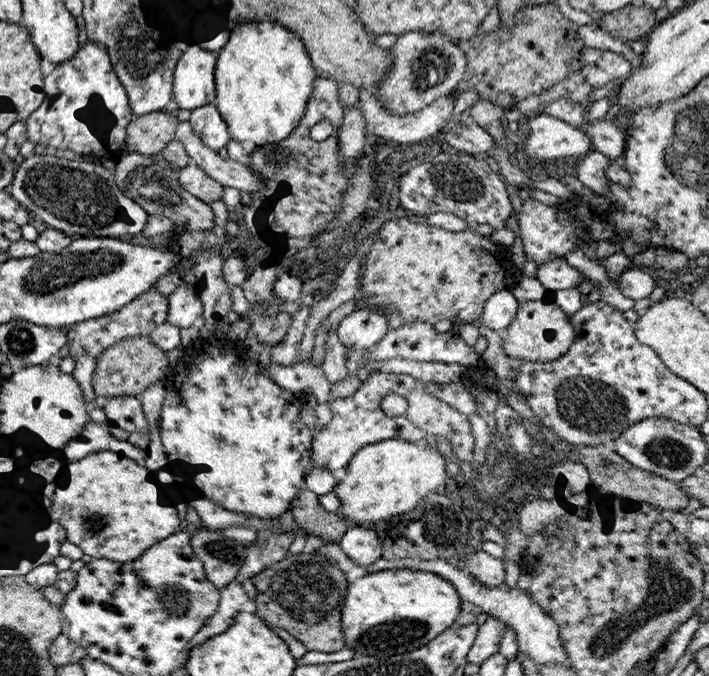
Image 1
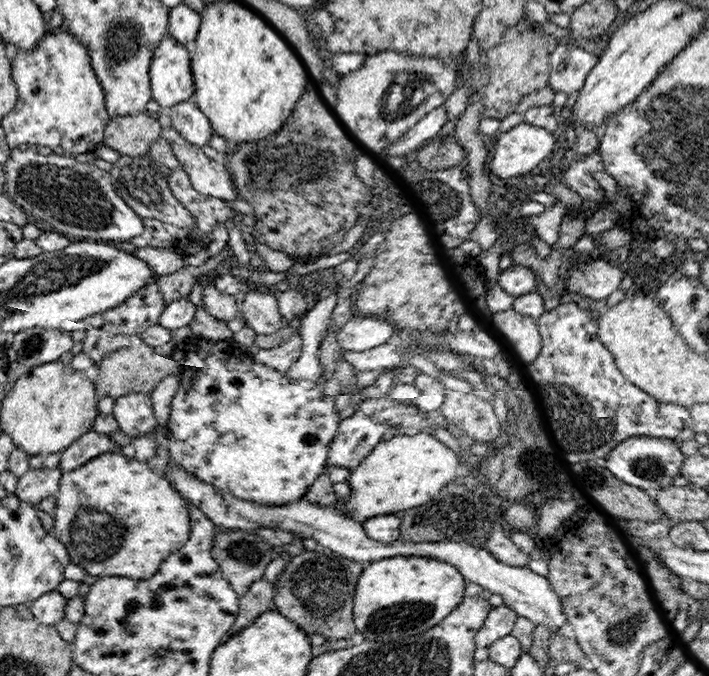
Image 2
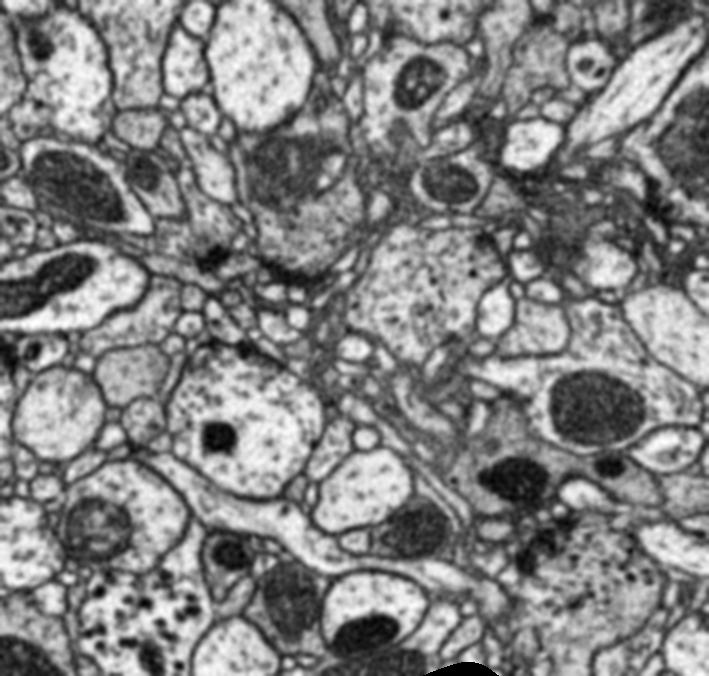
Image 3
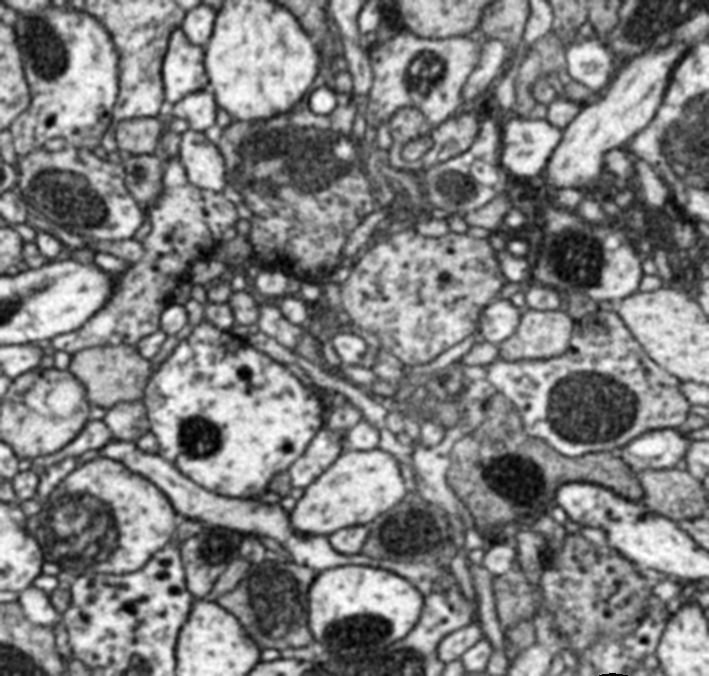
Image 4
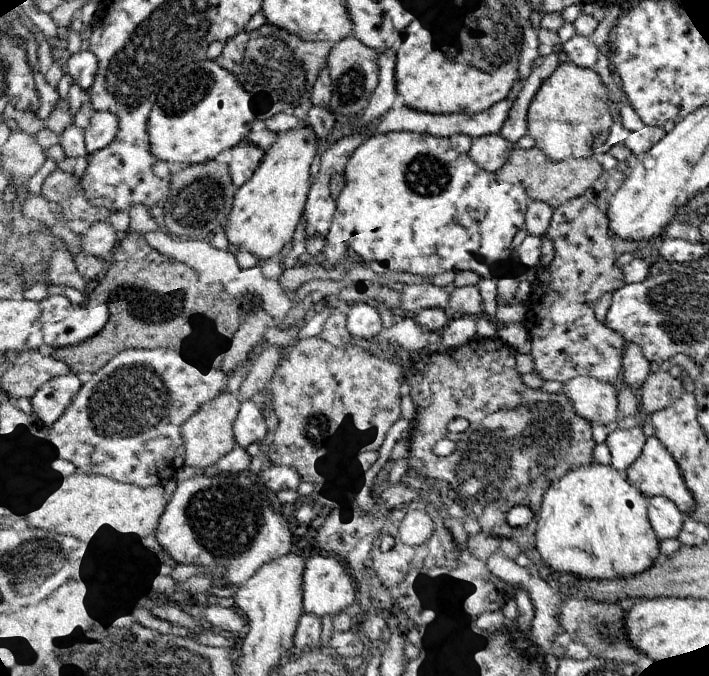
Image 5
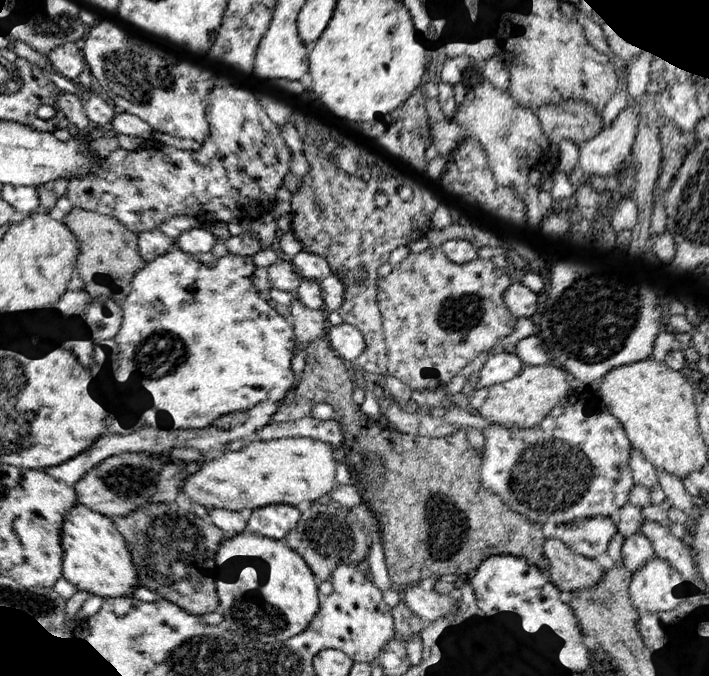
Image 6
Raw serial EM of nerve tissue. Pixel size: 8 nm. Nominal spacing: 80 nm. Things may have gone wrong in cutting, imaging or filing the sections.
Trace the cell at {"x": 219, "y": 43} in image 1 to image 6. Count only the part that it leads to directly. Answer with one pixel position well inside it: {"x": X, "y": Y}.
{"x": 315, "y": 13}

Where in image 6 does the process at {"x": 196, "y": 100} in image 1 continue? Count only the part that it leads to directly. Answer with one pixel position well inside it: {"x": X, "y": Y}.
{"x": 279, "y": 54}

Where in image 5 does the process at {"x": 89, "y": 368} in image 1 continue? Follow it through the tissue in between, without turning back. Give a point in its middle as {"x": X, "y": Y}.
{"x": 569, "y": 341}

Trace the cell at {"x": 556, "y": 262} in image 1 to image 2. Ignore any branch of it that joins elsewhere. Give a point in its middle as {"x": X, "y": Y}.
{"x": 515, "y": 280}

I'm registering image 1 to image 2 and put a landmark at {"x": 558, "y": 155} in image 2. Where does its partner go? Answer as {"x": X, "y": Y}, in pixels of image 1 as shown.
{"x": 582, "y": 155}

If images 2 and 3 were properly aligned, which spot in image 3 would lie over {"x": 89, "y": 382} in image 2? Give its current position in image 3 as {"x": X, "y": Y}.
{"x": 96, "y": 389}

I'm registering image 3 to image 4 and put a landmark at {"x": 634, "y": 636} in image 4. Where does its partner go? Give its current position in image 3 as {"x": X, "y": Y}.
{"x": 636, "y": 630}

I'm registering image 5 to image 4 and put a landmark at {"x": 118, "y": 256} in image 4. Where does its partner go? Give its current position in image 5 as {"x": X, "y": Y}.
{"x": 608, "y": 278}

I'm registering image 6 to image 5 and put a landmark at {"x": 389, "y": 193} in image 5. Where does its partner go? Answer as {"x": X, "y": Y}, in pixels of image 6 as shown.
{"x": 203, "y": 377}

